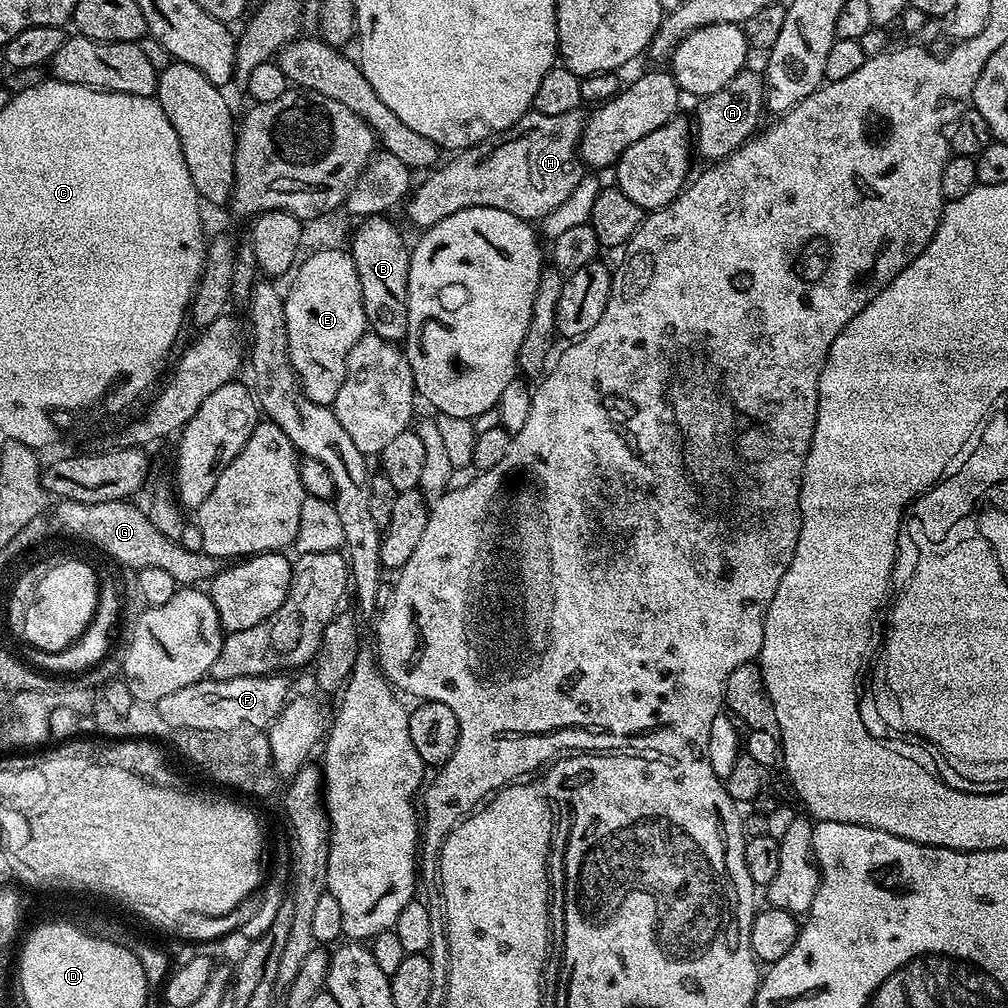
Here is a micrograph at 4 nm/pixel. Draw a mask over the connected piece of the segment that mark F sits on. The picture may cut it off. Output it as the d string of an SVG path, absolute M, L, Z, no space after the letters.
M284 674L247 676L229 680L205 678L199 680L197 684L182 686L182 690L174 690L174 694L166 694L166 698L157 700L155 705L169 729L189 727L190 730L212 731L238 731L239 728L264 730L275 720L276 715L284 709L290 699L288 678Z

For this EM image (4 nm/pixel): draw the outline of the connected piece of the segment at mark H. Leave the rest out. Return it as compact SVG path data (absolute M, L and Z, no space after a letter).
M580 108L569 110L567 114L538 114L529 110L522 118L518 118L518 122L514 122L514 126L489 140L478 142L472 148L457 151L453 160L445 159L431 169L417 190L415 187L407 197L402 211L419 230L433 228L442 222L442 218L450 218L450 214L458 214L458 210L471 208L506 210L506 214L514 214L529 222L543 221L574 192L578 182L585 179L586 168L580 158L580 135L586 119L585 113L582 113Z

